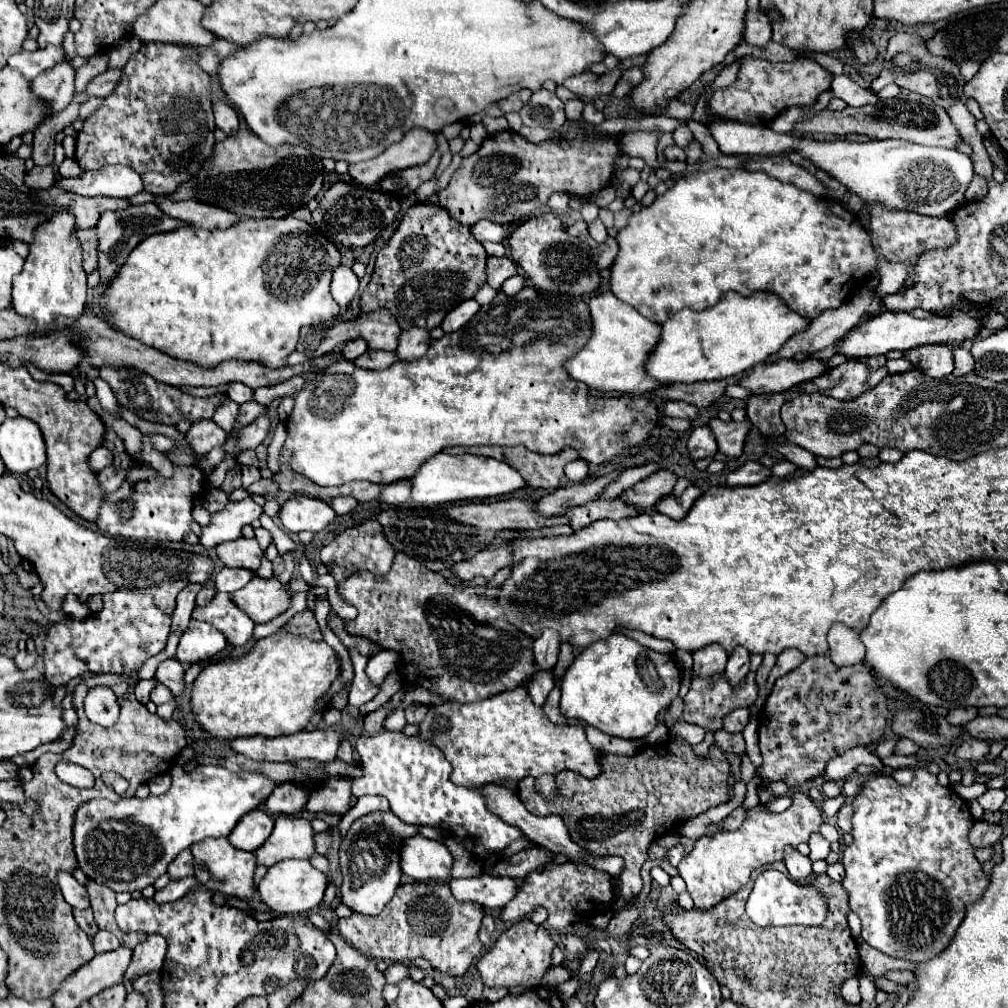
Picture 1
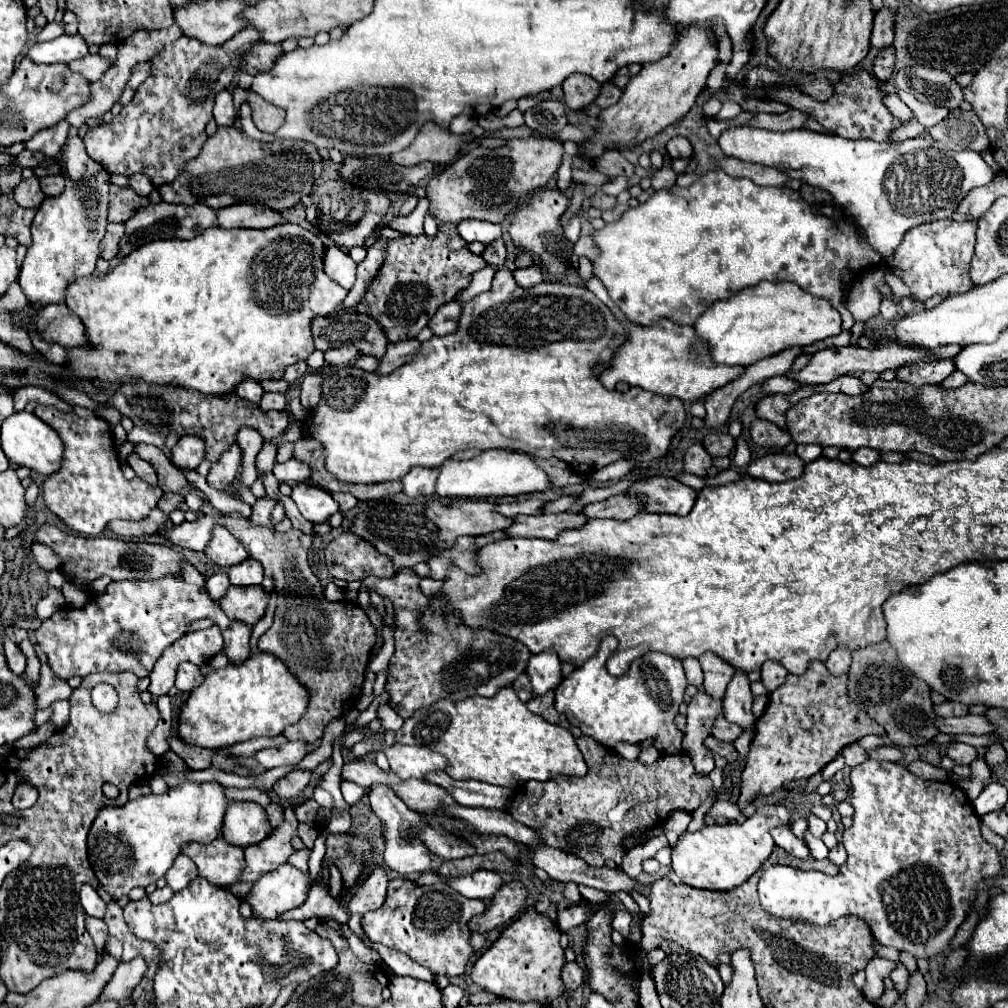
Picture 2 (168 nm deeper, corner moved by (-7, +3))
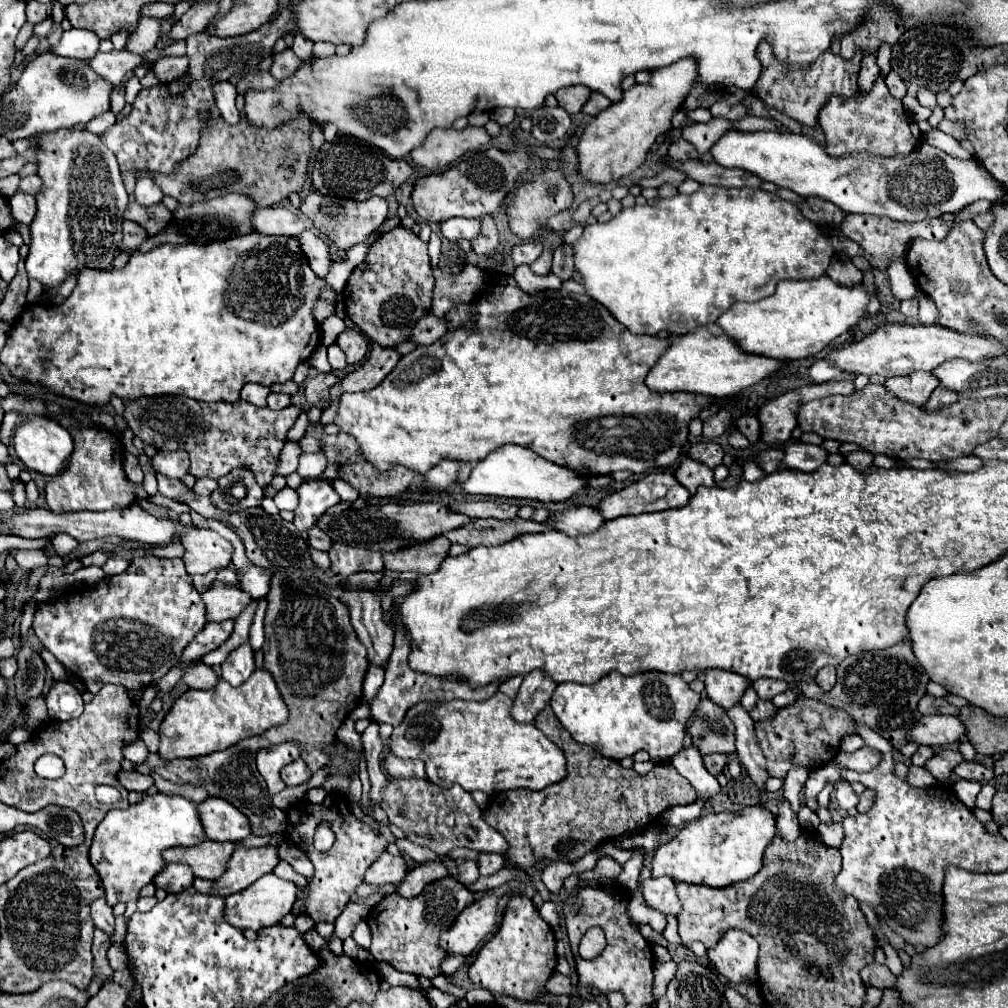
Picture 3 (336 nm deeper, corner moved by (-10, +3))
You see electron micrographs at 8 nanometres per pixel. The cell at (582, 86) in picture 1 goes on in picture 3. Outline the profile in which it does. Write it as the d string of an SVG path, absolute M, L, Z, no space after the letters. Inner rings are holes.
M568 86L558 90L554 96L560 108L564 108L568 114L576 114L582 110L582 104L586 104L586 100L590 98L590 90L586 90L584 86Z

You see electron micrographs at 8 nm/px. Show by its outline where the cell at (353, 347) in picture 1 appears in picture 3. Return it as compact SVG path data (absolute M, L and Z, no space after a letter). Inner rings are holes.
M332 344L328 346L328 362L334 370L344 370L348 364L346 364L346 356L344 352L338 348L338 344Z

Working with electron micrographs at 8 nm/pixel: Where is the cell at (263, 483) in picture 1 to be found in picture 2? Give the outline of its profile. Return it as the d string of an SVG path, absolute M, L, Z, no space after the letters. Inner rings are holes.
M291 458L283 464L275 464L273 466L273 474L277 478L277 482L291 482L291 484L297 484L297 482L303 482L307 478L307 464L299 464L299 460Z

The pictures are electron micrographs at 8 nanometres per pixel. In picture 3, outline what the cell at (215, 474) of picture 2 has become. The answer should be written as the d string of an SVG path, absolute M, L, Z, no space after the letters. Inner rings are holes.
M196 480L196 484L194 484L192 490L194 490L194 496L202 498L202 496L210 496L216 486L218 486L216 480Z

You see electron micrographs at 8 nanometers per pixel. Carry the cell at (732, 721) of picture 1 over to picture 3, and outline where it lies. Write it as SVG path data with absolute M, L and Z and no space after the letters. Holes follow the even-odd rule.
M702 698L692 722L688 724L692 744L700 754L734 754L734 724L726 710L708 698Z

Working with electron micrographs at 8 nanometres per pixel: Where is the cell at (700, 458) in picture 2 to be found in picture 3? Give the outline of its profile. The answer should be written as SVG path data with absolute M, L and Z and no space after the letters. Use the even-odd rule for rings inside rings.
M684 458L680 462L674 476L690 494L694 494L698 486L716 486L712 470L706 468L704 464L698 464L696 460L688 460L688 458Z

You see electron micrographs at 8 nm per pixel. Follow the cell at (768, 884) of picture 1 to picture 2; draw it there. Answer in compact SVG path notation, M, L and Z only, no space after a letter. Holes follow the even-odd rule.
M865 762L865 764L859 764L859 766L855 766L851 770L851 784L853 784L851 798L847 798L847 802L855 808L853 826L843 830L843 834L841 834L841 842L843 842L843 846L847 850L845 866L839 870L837 876L827 876L827 874L817 872L817 870L803 872L803 870L795 870L791 866L771 866L771 868L767 868L763 872L763 876L759 880L759 902L761 902L761 908L765 912L773 914L773 916L779 916L779 918L787 918L787 920L795 920L795 922L811 922L811 924L817 924L817 926L827 926L829 922L833 922L833 920L837 920L841 916L853 914L853 916L859 916L859 918L863 918L867 922L867 926L871 928L873 936L883 946L893 946L899 952L905 950L905 952L913 954L915 958L931 958L931 956L935 956L935 954L939 954L941 950L947 948L947 944L955 936L959 924L967 918L967 912L971 910L971 902L977 896L979 882L999 874L999 870L1001 870L999 852L991 844L987 844L983 840L983 836L981 836L981 820L975 814L975 810L973 810L971 802L967 800L965 792L959 786L955 786L955 784L919 778L919 776L911 774L907 770L907 766L895 764L895 762Z

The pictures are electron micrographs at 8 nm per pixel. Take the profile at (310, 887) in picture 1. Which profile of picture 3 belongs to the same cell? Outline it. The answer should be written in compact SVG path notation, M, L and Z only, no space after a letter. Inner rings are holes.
M266 874L262 878L258 878L254 884L250 884L246 890L232 894L224 900L224 916L228 924L234 924L240 930L254 930L258 932L260 928L268 928L268 926L276 926L292 908L294 900L296 900L296 884L282 880L274 874Z

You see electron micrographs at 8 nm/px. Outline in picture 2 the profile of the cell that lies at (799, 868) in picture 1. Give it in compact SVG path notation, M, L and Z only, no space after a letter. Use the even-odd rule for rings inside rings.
M773 828L771 836L773 836L775 844L781 846L787 854L791 854L795 858L807 858L809 856L809 848L793 836L791 828Z

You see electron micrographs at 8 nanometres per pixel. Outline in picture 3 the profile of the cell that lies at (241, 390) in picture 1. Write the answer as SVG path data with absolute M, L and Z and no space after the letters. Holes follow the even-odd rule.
M246 384L240 392L240 398L254 404L254 406L266 406L266 398L270 394L268 386L262 384Z

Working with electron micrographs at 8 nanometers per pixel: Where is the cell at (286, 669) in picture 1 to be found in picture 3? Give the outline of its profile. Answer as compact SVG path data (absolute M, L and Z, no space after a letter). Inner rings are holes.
M254 670L254 674L244 684L240 684L238 688L234 688L230 684L224 684L224 680L220 680L218 686L212 688L212 690L188 690L188 692L184 692L174 702L174 706L170 708L170 712L164 716L164 720L160 724L158 754L166 762L172 762L176 758L206 756L206 754L212 754L212 752L218 752L218 750L226 750L234 742L240 742L244 738L258 736L258 734L266 732L272 726L284 724L286 720L288 720L286 704L284 704L282 696L278 696L278 688L274 684L274 678L266 670Z

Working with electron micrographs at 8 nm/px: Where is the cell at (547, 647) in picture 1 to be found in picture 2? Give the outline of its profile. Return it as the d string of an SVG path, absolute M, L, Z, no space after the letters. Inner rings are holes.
M543 650L535 654L527 664L527 674L531 676L531 686L537 696L545 694L559 686L561 678L561 660L553 650Z

